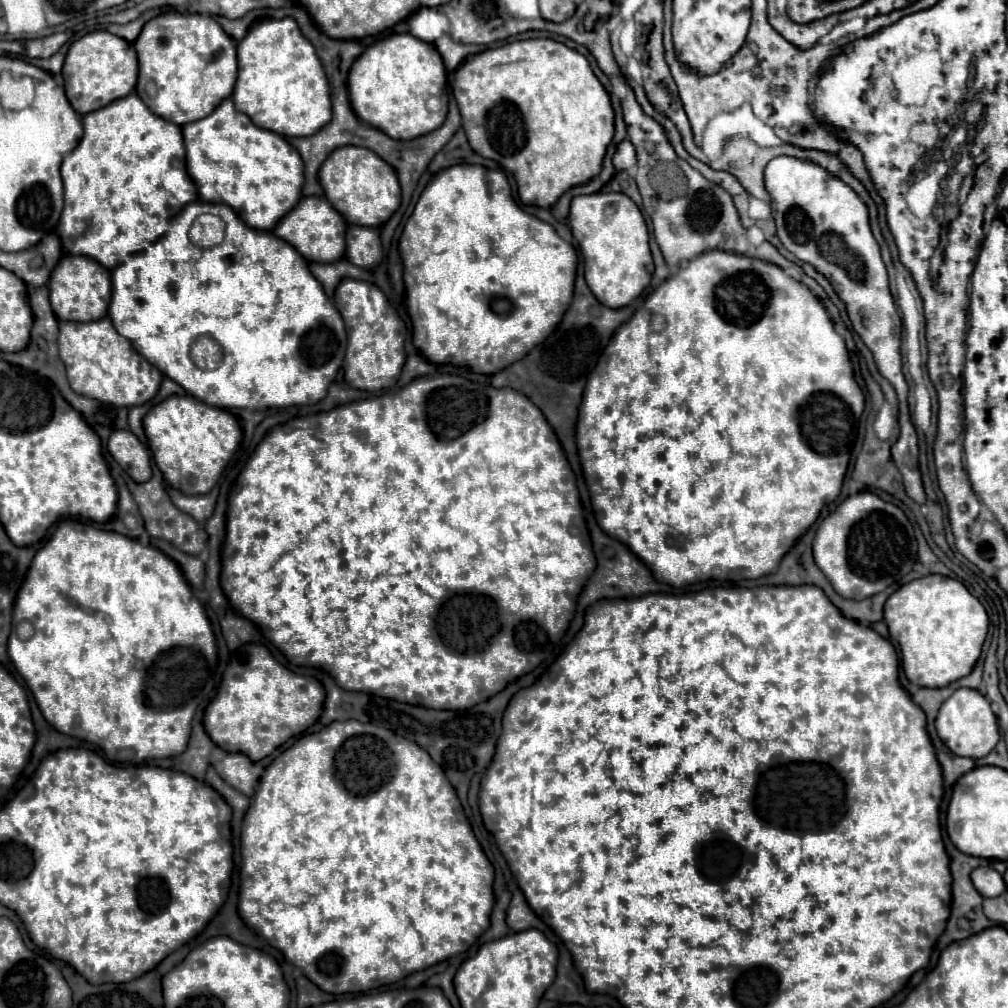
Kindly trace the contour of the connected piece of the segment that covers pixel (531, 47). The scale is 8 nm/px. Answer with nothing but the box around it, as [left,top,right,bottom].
[452,39,614,209]

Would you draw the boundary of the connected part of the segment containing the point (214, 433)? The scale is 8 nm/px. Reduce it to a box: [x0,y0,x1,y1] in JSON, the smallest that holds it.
[144,395,242,495]

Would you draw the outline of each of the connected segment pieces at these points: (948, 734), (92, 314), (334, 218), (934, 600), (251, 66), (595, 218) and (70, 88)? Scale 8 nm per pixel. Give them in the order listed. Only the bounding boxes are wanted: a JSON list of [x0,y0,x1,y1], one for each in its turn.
[[936,687,1000,759],[50,255,110,321],[274,197,346,263],[884,575,990,687],[232,17,330,137],[568,193,654,309],[62,31,138,115]]

